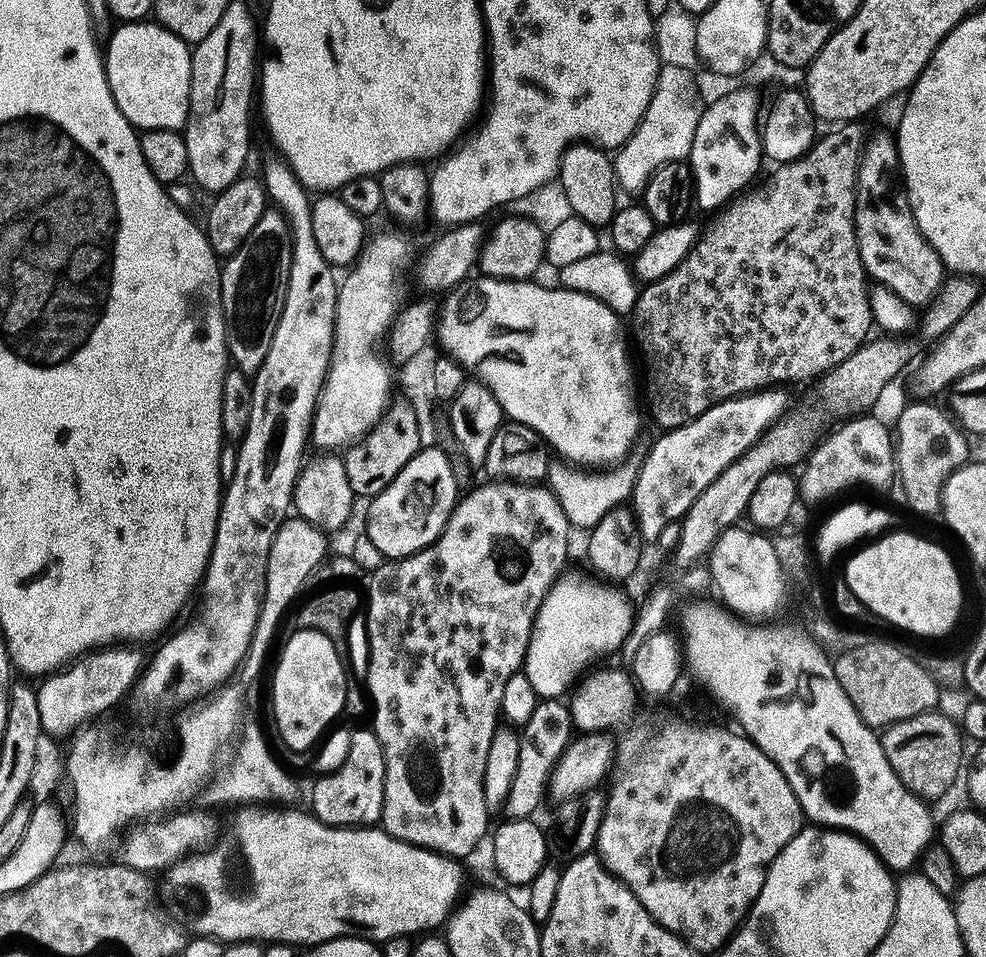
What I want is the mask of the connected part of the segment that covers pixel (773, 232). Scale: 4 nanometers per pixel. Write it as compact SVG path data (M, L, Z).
M857 122L837 127L829 131L832 132L829 136L821 135L815 147L802 159L777 167L772 181L765 186L764 192L756 192L753 196L747 195L745 198L737 199L727 211L719 215L720 221L709 232L707 230L701 235L692 253L673 273L656 283L649 283L641 291L634 313L636 340L640 343L645 366L652 371L648 404L652 407L652 416L656 419L660 430L664 432L678 430L702 418L702 414L706 414L706 410L710 410L716 404L734 400L739 396L749 396L752 392L766 392L788 386L784 384L804 384L807 380L819 381L828 372L842 366L846 358L850 358L869 343L874 326L868 323L870 304L864 304L864 292L870 288L870 281L862 266L862 254L858 250L856 237L856 197L860 187L860 163L870 139L869 133L864 133L864 126L863 123Z

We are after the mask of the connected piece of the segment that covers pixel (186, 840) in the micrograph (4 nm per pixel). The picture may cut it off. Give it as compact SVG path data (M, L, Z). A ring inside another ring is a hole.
M202 810L184 814L182 814L183 812L178 812L165 818L141 823L132 830L135 831L123 844L122 852L118 856L119 861L127 868L157 874L156 872L162 870L164 872L169 871L189 855L208 851L217 839L219 826L213 817L215 815L211 811Z

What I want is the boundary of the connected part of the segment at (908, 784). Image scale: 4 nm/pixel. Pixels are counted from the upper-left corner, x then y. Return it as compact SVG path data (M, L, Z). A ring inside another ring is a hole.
M929 714L898 722L883 729L884 753L902 786L925 802L940 800L956 784L960 767L964 764L966 736L961 725L954 719L943 720L940 714Z

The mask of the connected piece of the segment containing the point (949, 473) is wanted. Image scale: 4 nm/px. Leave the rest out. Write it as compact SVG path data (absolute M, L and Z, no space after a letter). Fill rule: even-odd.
M935 403L912 404L894 424L898 480L904 483L904 496L920 516L941 515L944 506L944 487L957 470L970 463L969 437L958 427L947 411L935 408ZM968 439L968 440L967 440Z

